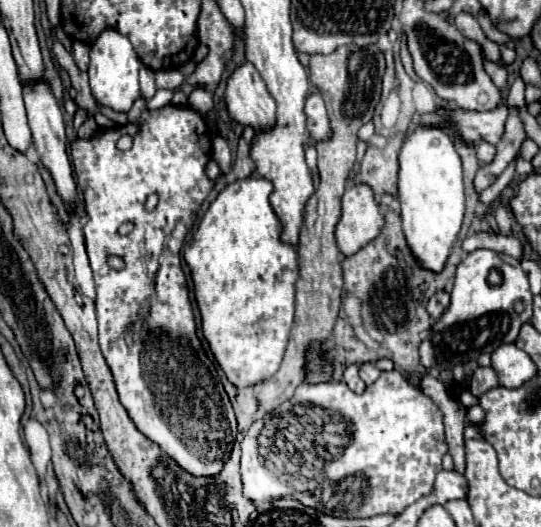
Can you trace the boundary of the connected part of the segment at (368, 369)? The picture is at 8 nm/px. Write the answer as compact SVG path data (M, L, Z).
M363 363L363 365L361 365L361 369L359 369L359 375L361 375L361 379L363 379L367 385L371 385L373 381L377 381L377 379L379 379L381 371L379 371L373 363Z

